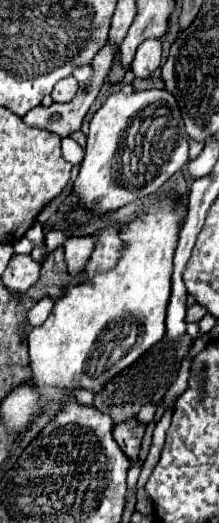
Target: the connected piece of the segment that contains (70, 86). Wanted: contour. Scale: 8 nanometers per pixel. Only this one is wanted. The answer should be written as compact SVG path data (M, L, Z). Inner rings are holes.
M66 77L66 79L58 81L58 85L54 87L52 99L54 99L56 103L68 103L68 101L72 101L72 97L76 95L76 89L78 89L76 79L74 79L74 77Z

